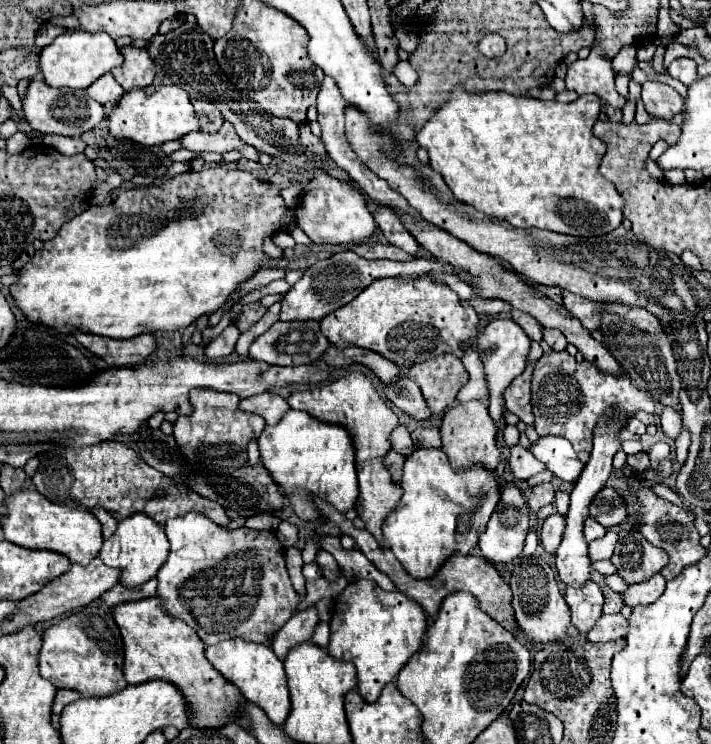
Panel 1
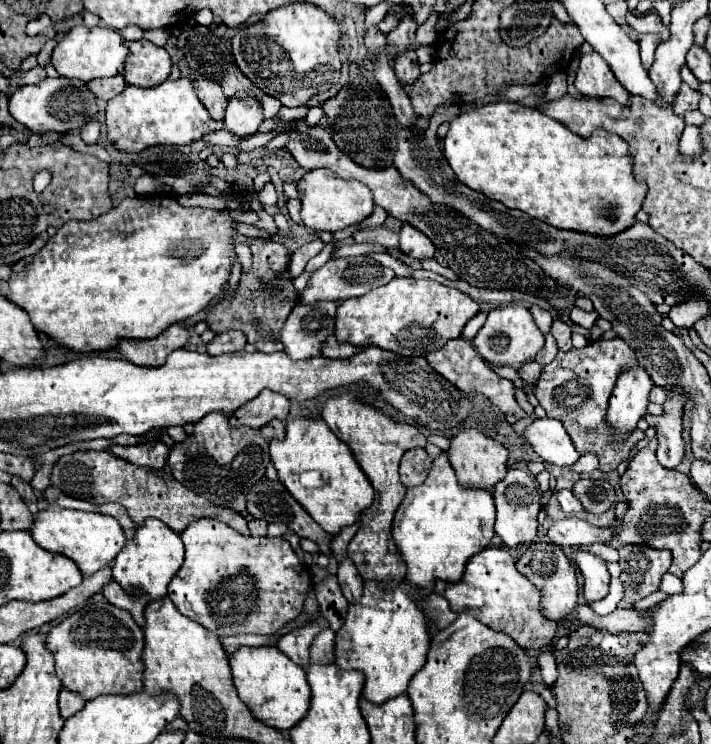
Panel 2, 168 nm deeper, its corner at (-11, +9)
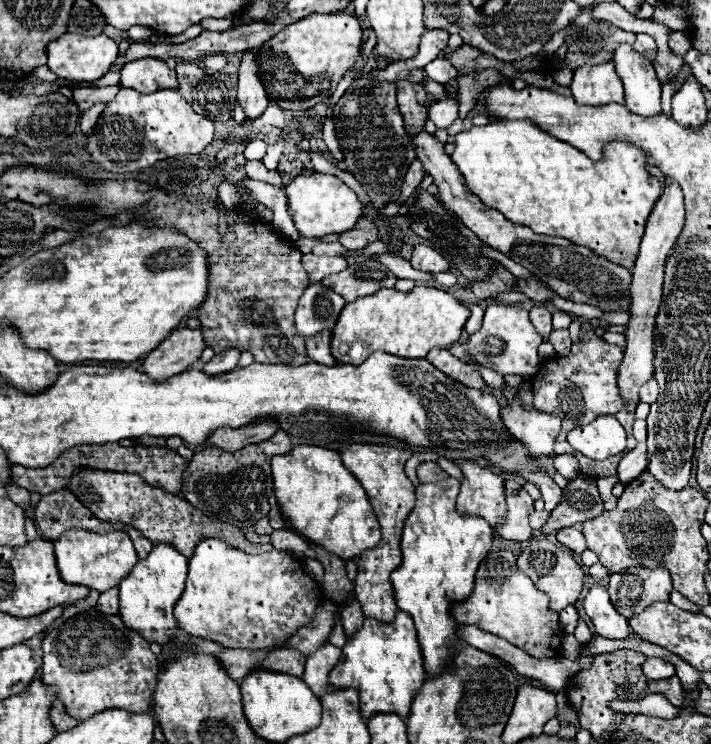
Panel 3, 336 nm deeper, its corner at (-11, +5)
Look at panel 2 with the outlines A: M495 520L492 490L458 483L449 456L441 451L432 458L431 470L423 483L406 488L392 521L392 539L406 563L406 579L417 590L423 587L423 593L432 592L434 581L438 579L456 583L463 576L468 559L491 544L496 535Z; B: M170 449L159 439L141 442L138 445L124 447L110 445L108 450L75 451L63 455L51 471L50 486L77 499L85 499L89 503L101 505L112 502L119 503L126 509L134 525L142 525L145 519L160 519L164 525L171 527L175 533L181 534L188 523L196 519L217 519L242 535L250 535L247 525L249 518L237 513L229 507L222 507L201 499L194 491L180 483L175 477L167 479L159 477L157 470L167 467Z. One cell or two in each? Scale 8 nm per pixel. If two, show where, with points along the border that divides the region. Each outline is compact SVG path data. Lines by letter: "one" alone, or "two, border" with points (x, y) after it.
A: one
B: two, border (108, 449), (135, 464), (150, 466), (156, 470)

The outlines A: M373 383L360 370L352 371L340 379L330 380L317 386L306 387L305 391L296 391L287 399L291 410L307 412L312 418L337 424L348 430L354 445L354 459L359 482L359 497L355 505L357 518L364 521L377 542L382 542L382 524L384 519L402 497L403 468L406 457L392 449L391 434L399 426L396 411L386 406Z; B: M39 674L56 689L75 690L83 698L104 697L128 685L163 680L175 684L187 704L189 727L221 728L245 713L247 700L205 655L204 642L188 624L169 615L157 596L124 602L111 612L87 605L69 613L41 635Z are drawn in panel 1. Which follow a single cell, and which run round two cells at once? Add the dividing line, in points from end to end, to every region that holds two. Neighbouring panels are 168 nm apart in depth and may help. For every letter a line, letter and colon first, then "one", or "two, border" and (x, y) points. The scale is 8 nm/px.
A: two, border (391, 448), (383, 461), (390, 477), (398, 485)
B: two, border (111, 612), (123, 645), (122, 675), (129, 684)

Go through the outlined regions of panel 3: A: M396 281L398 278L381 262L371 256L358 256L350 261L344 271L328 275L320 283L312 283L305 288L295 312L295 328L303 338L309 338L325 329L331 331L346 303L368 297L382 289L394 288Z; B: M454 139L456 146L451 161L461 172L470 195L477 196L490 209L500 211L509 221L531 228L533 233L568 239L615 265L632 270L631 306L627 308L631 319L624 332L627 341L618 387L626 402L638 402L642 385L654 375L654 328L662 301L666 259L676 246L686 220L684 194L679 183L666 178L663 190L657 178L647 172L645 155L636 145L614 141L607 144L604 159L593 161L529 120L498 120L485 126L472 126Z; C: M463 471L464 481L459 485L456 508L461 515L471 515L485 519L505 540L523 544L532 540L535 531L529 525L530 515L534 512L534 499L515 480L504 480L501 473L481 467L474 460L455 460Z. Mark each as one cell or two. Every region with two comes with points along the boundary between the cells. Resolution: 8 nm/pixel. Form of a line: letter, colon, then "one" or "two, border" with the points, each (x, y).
A: two, border (320, 283), (332, 288), (346, 302)
B: two, border (663, 190), (646, 218), (632, 269)
C: two, border (504, 480), (503, 493), (507, 509), (506, 516), (495, 529)

